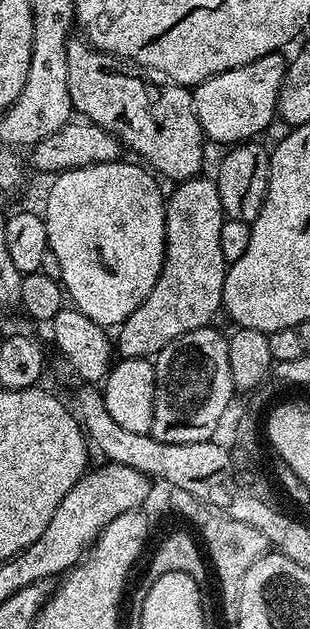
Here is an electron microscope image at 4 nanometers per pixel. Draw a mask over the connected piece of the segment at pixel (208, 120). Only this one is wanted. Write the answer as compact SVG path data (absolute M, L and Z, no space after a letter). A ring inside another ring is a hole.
M271 52L246 66L206 78L191 89L196 117L211 143L213 140L223 146L235 146L251 141L271 126L272 119L277 119L278 94L286 67L285 57L282 57L280 52Z

